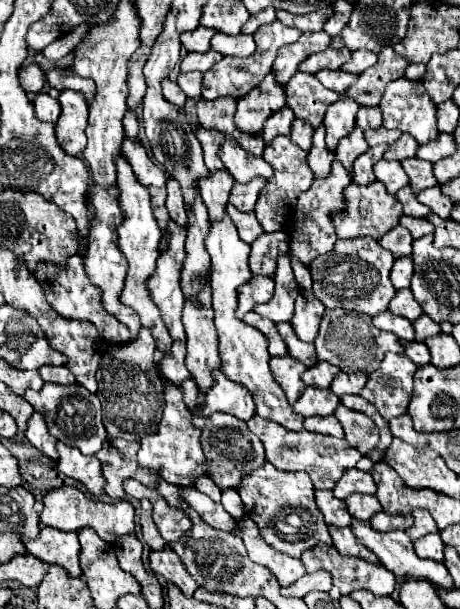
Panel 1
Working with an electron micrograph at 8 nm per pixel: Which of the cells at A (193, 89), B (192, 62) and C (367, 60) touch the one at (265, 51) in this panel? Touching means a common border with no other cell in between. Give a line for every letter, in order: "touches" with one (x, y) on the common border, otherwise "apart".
A: touches (201, 85)
B: touches (213, 65)
C: apart

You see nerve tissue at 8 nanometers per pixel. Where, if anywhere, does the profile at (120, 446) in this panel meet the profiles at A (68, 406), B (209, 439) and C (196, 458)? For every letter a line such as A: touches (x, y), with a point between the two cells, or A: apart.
A: touches (101, 445)
B: apart
C: touches (143, 465)

